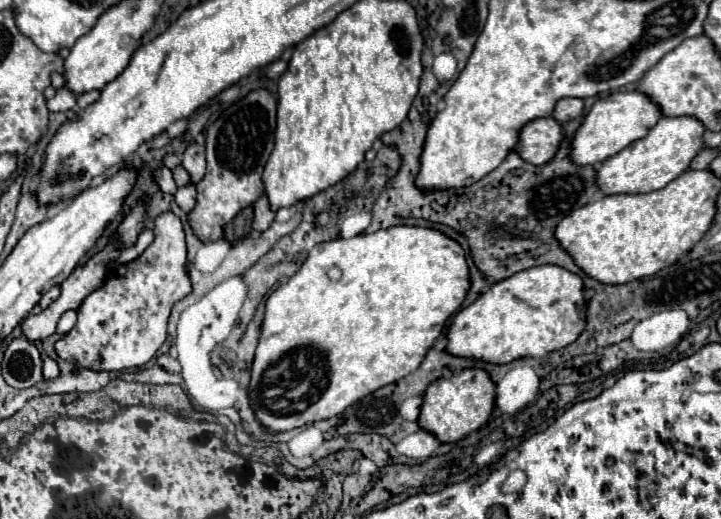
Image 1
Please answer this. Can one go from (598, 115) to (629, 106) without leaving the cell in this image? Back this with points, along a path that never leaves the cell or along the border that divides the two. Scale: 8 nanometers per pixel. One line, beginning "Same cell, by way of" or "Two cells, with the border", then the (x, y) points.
Same cell, by way of (606, 122), (624, 119)

